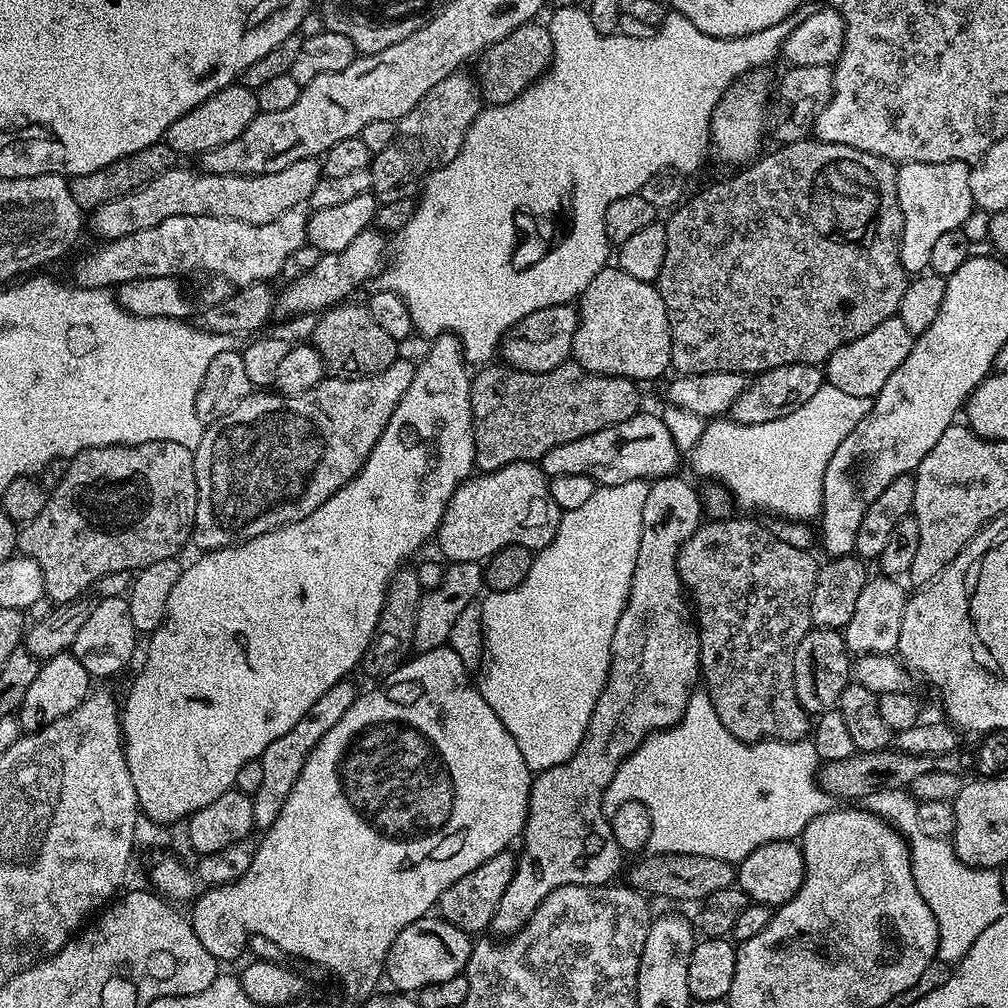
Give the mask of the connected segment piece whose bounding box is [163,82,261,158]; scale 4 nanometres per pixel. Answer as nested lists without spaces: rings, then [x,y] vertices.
[[[237,82],[218,90],[218,94],[206,98],[206,102],[182,114],[182,118],[178,118],[178,122],[174,122],[166,130],[163,143],[169,144],[177,157],[198,158],[206,150],[226,146],[226,142],[234,142],[234,138],[238,138],[238,134],[242,134],[242,130],[246,130],[246,126],[250,126],[250,122],[254,122],[254,118],[260,113],[255,91],[247,88],[244,83]]]

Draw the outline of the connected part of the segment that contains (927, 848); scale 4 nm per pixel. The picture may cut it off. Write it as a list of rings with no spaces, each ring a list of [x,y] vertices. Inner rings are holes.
[[[903,788],[882,790],[866,798],[867,811],[888,821],[908,842],[908,857],[912,859],[912,874],[918,894],[926,902],[938,924],[939,963],[955,966],[978,942],[978,934],[986,930],[1006,910],[999,871],[991,868],[972,868],[963,864],[945,837],[930,838],[918,827],[918,801],[911,791]]]

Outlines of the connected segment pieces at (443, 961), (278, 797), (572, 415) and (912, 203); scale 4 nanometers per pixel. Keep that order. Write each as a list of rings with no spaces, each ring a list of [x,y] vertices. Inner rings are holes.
[[[425,918],[410,922],[410,926],[406,926],[406,930],[394,938],[384,963],[383,975],[388,976],[397,993],[415,994],[422,986],[430,986],[430,982],[446,982],[461,975],[468,966],[473,943],[469,933],[458,930],[458,926],[445,920]]]
[[[345,678],[330,686],[330,690],[326,690],[326,694],[322,694],[322,698],[318,698],[318,702],[310,706],[302,722],[297,722],[291,730],[286,730],[282,738],[274,738],[274,742],[270,742],[270,746],[266,746],[266,750],[260,755],[260,781],[256,784],[256,793],[252,792],[250,796],[253,802],[253,822],[257,829],[266,830],[272,825],[274,818],[278,818],[290,790],[294,790],[294,782],[298,782],[298,774],[302,774],[306,758],[312,753],[314,746],[318,746],[322,734],[326,734],[326,730],[330,730],[330,726],[334,726],[334,722],[338,722],[338,718],[342,718],[346,710],[350,710],[358,695],[358,688],[352,682]]]
[[[492,362],[487,366],[481,367],[477,372],[480,373],[477,376],[475,373],[471,377],[472,389],[470,390],[470,402],[472,403],[475,467],[484,474],[498,470],[502,466],[510,466],[514,462],[522,462],[523,460],[538,462],[546,454],[546,450],[554,450],[554,446],[562,446],[562,442],[574,442],[574,438],[582,438],[586,434],[594,434],[594,430],[602,430],[606,426],[614,426],[626,418],[636,415],[642,408],[642,404],[640,404],[640,392],[636,389],[639,388],[637,381],[627,380],[621,376],[599,376],[575,362],[560,364],[554,370],[546,370],[545,372],[523,372],[503,362]]]
[[[963,160],[941,164],[927,164],[926,162],[902,164],[896,170],[896,185],[898,186],[898,202],[902,206],[902,218],[904,219],[904,229],[900,239],[900,261],[905,272],[920,274],[929,267],[930,252],[934,242],[946,231],[963,229],[967,225],[968,215],[974,212],[970,194],[970,168]]]

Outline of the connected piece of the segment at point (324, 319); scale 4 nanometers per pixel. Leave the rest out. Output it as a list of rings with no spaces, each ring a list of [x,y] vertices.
[[[345,302],[336,305],[335,308],[329,308],[319,313],[316,325],[312,331],[310,342],[318,350],[318,354],[322,354],[325,369],[333,377],[342,380],[354,380],[358,376],[379,376],[382,370],[386,370],[386,366],[390,366],[398,359],[398,342],[394,338],[390,338],[390,334],[386,334],[386,330],[378,327],[378,322],[374,322],[374,318],[370,318],[367,307],[360,308],[353,302]]]

